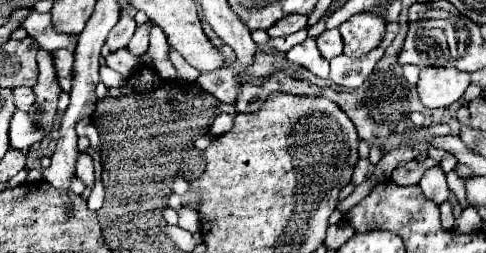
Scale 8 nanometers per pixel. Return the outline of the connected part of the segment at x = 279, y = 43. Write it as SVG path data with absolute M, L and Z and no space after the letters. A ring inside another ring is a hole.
M307 28L295 32L295 34L287 36L287 38L271 38L271 40L269 40L269 46L271 46L273 50L277 50L277 52L289 52L295 44L303 42L305 38L307 38Z

